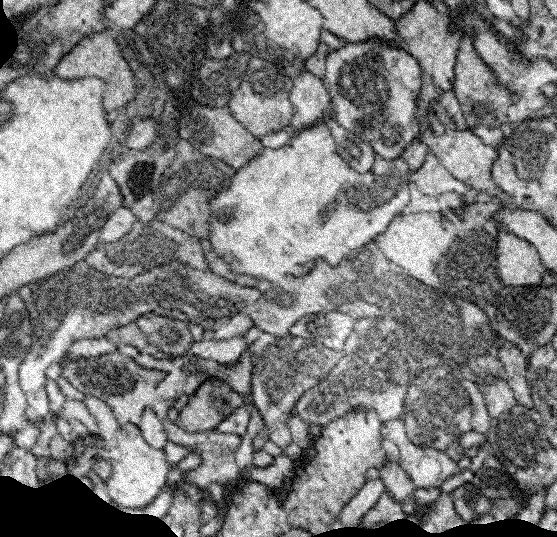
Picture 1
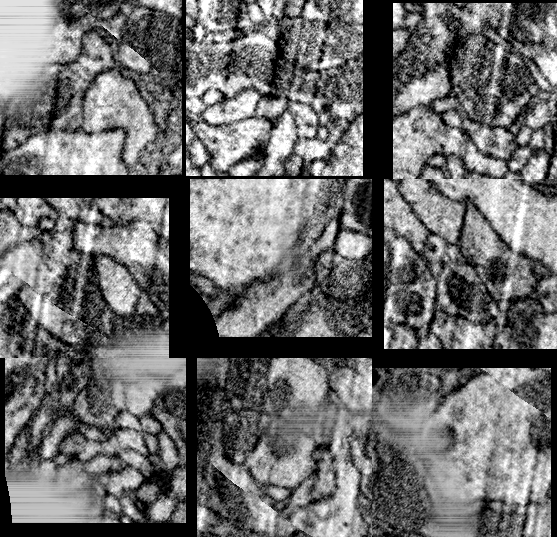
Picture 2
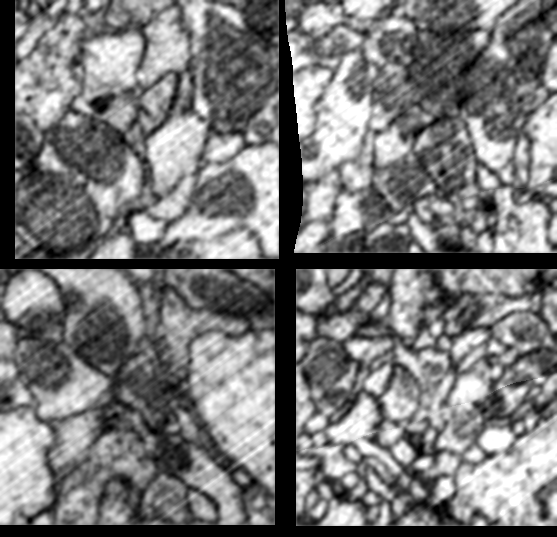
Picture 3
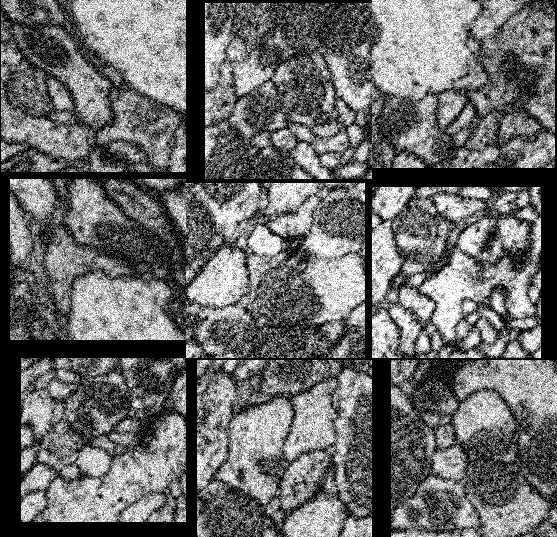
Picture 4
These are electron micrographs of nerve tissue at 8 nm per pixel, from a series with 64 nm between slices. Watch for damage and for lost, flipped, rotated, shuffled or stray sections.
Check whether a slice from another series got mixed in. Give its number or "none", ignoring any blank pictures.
none

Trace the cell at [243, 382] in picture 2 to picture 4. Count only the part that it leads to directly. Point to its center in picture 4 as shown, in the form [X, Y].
[484, 426]

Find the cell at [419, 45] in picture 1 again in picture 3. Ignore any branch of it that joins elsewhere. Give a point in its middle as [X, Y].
[166, 49]

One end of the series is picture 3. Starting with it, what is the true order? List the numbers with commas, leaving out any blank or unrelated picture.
3, 4, 1, 2

